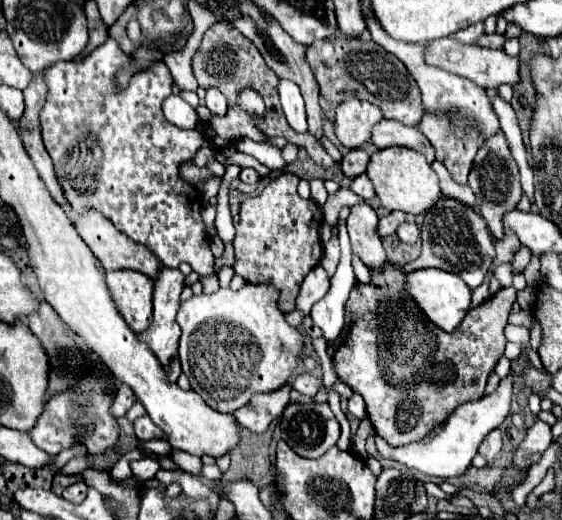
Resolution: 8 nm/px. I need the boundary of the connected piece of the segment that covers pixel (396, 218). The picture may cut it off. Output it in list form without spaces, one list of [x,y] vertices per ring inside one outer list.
[[[391,212],[383,218],[379,218],[379,224],[377,224],[377,234],[381,238],[385,236],[391,236],[395,234],[395,228],[401,224],[401,222],[407,222],[407,220],[415,220],[413,214],[407,214],[407,212]]]

